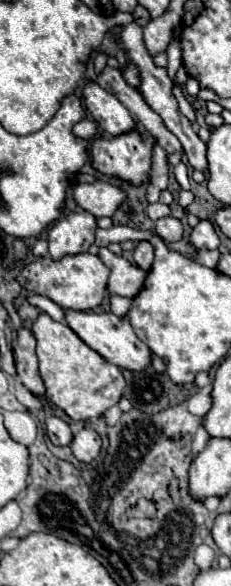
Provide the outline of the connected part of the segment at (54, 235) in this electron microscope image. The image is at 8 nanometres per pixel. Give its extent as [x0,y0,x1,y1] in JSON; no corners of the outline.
[47,210,97,260]

